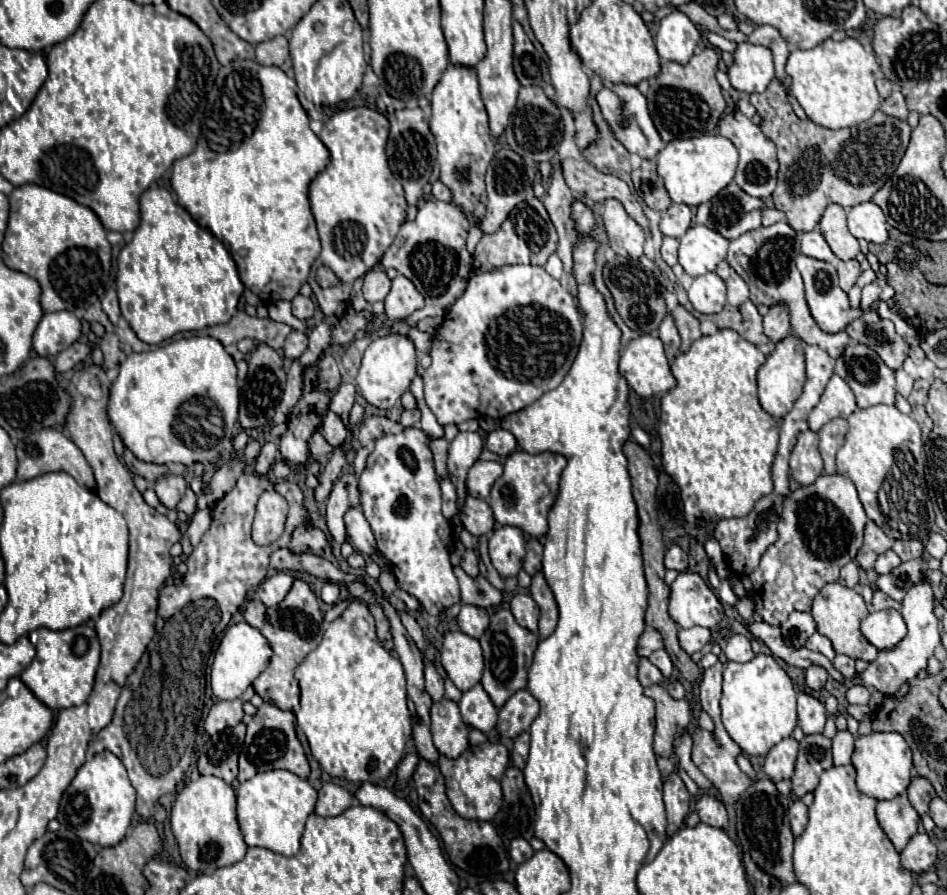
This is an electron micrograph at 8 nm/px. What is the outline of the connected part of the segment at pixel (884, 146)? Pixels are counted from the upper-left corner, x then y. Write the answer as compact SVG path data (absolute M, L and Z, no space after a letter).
M772 81L768 85L768 89L760 95L750 95L750 103L756 107L758 115L762 117L760 129L762 133L778 147L778 185L772 193L772 201L774 207L778 211L782 211L786 215L788 225L798 231L798 233L808 233L814 231L814 227L818 225L824 209L838 199L838 203L842 207L852 207L864 201L870 201L872 195L888 181L888 177L896 171L908 141L910 141L910 127L906 121L894 119L884 115L882 111L876 111L868 121L856 125L856 127L848 127L848 129L826 129L826 127L818 127L814 125L810 119L802 121L796 117L796 113L792 111L792 107L786 103L786 93L784 87L780 85L780 81Z

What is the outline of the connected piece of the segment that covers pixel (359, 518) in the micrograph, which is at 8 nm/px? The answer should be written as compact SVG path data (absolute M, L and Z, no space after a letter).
M352 507L350 511L346 511L344 521L346 521L348 537L350 537L352 545L356 547L356 551L360 551L362 555L376 553L376 537L374 537L374 533L370 529L370 523L362 515L362 509Z

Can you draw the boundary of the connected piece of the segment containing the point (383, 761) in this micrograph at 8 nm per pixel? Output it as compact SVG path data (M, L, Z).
M354 601L328 625L322 643L306 655L300 667L296 667L296 679L302 693L296 721L306 733L312 755L320 767L336 779L374 785L384 783L404 755L404 745L412 735L412 717L406 707L406 679L402 663L378 643L374 617L366 603Z

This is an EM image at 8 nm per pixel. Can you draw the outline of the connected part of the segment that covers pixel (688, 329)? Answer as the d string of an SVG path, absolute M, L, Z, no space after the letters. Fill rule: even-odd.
M678 305L674 311L670 311L678 331L680 331L680 337L682 337L682 347L680 351L686 353L690 349L690 345L702 337L700 333L700 327L698 327L698 319L694 315L690 315L682 305Z

